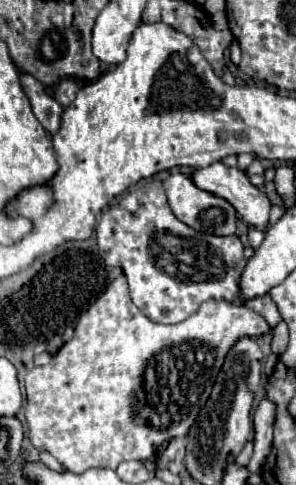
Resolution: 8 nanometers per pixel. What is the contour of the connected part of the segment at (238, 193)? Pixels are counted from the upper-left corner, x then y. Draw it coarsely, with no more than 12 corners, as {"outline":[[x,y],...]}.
{"outline":[[221,161],[193,171],[203,191],[227,199],[267,231],[271,201],[245,171]]}

